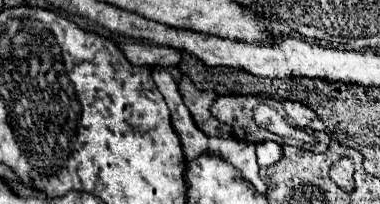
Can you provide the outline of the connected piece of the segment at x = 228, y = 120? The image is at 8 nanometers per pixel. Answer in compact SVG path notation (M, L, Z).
M217 96L217 100L211 106L211 114L223 122L235 128L235 138L239 140L247 140L247 142L265 142L268 140L275 141L284 145L286 141L290 145L298 146L304 150L311 150L311 145L300 141L290 139L284 140L284 137L275 136L263 128L259 128L257 124L253 124L253 108L263 102L257 96Z

